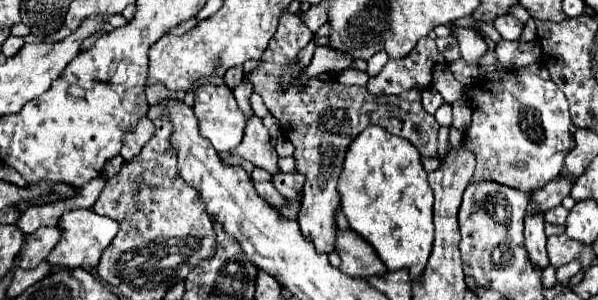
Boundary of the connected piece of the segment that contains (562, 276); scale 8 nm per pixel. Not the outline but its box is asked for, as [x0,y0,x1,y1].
[557,260,579,282]

